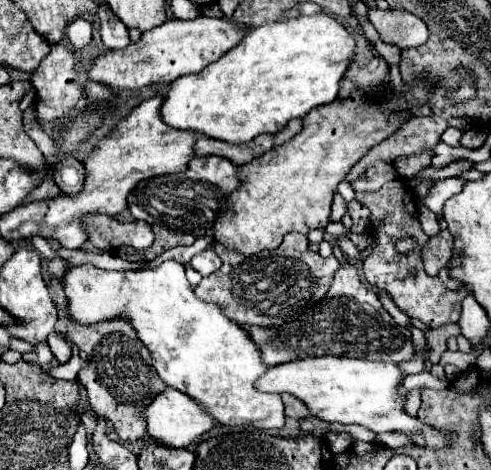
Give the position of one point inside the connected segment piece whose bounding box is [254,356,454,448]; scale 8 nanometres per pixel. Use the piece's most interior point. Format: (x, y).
(335, 389)

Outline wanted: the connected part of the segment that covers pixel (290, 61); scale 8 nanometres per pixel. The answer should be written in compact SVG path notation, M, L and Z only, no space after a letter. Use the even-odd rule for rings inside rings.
M326 12L296 16L260 28L246 28L244 40L226 52L218 62L206 66L200 74L182 76L168 86L160 108L162 120L172 128L194 130L230 144L246 144L258 134L276 134L288 124L288 120L304 118L312 108L338 98L340 80L346 72L346 64L350 64L352 52L354 38L334 16Z

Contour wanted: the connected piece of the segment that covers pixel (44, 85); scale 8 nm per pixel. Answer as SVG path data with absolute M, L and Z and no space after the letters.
M54 46L50 50L50 54L40 62L36 72L30 76L30 82L36 88L36 102L34 102L34 106L36 106L36 112L38 112L40 120L54 122L54 120L58 120L62 116L68 116L74 110L76 102L82 96L82 88L80 88L80 84L76 80L74 66L76 66L74 54L68 48L64 48L64 46Z

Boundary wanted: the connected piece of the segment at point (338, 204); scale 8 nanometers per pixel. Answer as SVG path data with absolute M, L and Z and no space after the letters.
M334 194L334 200L332 200L332 214L330 214L330 220L332 222L340 222L340 218L346 214L346 202L340 194Z

